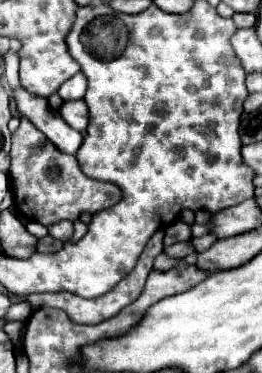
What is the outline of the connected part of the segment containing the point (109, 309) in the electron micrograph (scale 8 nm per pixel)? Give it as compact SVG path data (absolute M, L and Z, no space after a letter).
M158 230L146 244L142 256L138 258L138 264L136 268L132 270L132 274L128 274L124 280L120 280L120 284L116 284L116 288L112 288L110 292L106 292L104 296L98 296L98 298L92 298L92 300L82 300L80 296L76 294L68 294L68 292L58 292L58 294L30 294L28 296L28 302L34 306L34 308L40 308L40 306L52 306L52 308L60 308L64 310L74 322L78 324L98 324L98 322L104 322L108 318L112 318L116 312L120 312L124 306L132 304L136 300L136 296L140 296L142 288L144 288L144 282L146 282L146 276L148 272L152 270L152 264L154 264L154 258L162 252L162 238L164 238L164 232Z

